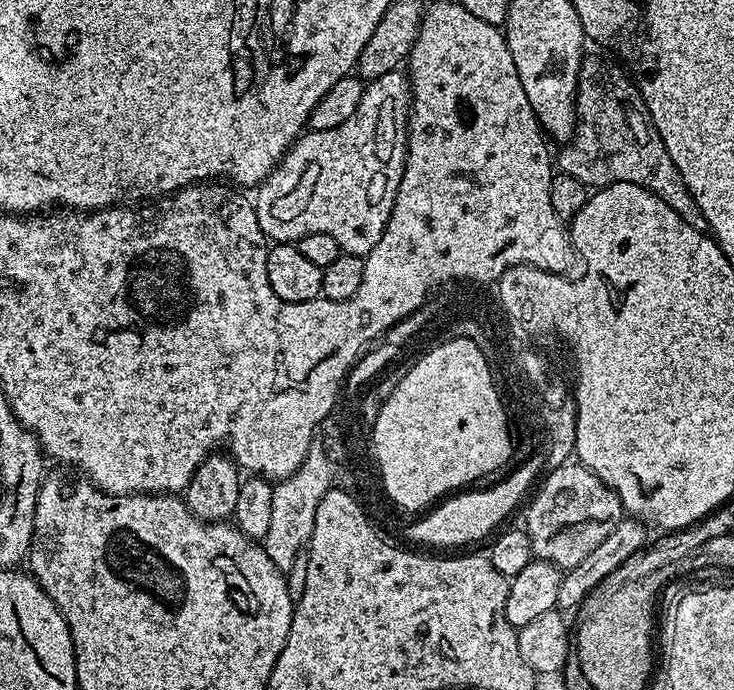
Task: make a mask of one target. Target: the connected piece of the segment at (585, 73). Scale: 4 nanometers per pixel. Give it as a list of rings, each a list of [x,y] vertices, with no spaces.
[[[592,55],[581,62],[576,87],[576,130],[572,139],[561,147],[564,149],[560,156],[558,152],[559,171],[578,178],[593,189],[605,188],[607,184],[617,184],[623,180],[634,186],[642,186],[646,191],[653,192],[659,200],[666,202],[666,206],[670,206],[674,214],[690,222],[690,226],[707,229],[708,223],[702,210],[698,210],[694,202],[694,194],[690,194],[686,182],[682,182],[682,174],[678,174],[678,166],[674,166],[670,154],[666,154],[666,146],[650,118],[650,110],[646,110],[642,94],[636,89],[636,81],[619,63],[616,64]]]

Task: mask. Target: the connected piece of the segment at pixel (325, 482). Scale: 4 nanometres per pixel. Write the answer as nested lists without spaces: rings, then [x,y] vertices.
[[[314,442],[298,470],[286,479],[277,481],[272,487],[273,509],[270,510],[270,527],[262,543],[270,560],[283,572],[287,572],[293,565],[298,550],[307,545],[313,534],[318,505],[334,484],[332,470],[334,464],[329,460],[324,446]]]

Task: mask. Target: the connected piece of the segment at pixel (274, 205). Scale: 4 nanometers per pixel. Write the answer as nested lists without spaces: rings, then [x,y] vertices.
[[[397,70],[390,74],[382,74],[382,78],[365,83],[362,102],[358,102],[358,110],[354,110],[354,114],[350,114],[350,118],[346,118],[346,122],[342,122],[342,126],[334,126],[334,130],[325,132],[308,130],[297,138],[287,154],[276,163],[276,169],[255,189],[254,203],[258,214],[258,226],[262,226],[265,237],[272,242],[295,242],[306,234],[330,234],[334,238],[334,242],[338,242],[341,253],[349,256],[368,256],[370,250],[374,250],[374,246],[378,246],[378,238],[382,238],[382,230],[386,230],[394,206],[394,198],[398,194],[398,186],[402,182],[404,163],[408,157],[408,113],[411,102],[410,85],[407,75],[403,71]]]

